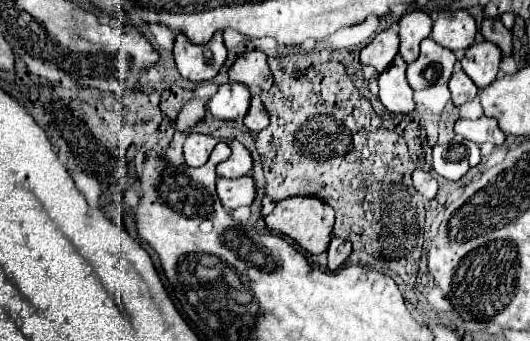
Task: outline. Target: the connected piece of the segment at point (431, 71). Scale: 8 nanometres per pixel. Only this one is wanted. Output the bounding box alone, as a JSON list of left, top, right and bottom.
[408,37,454,91]

